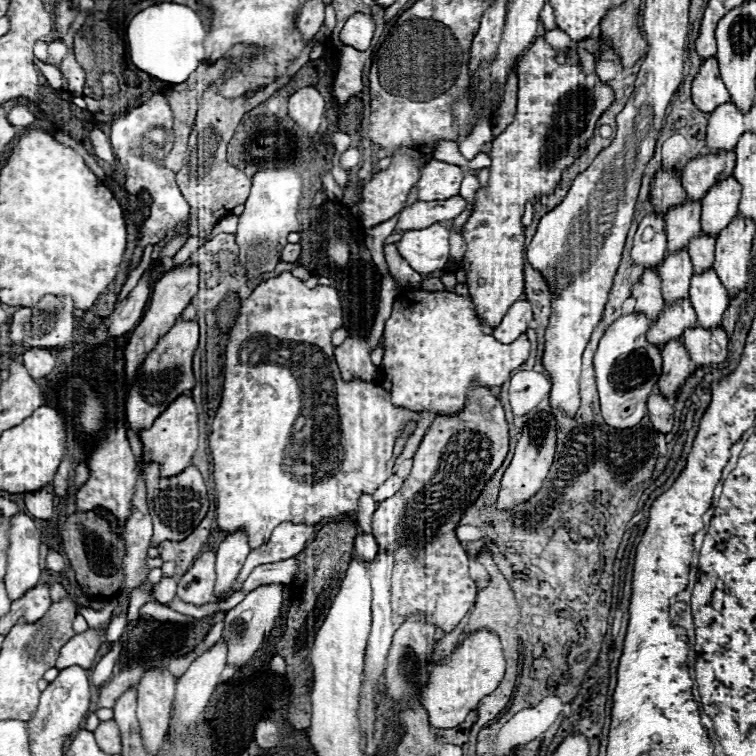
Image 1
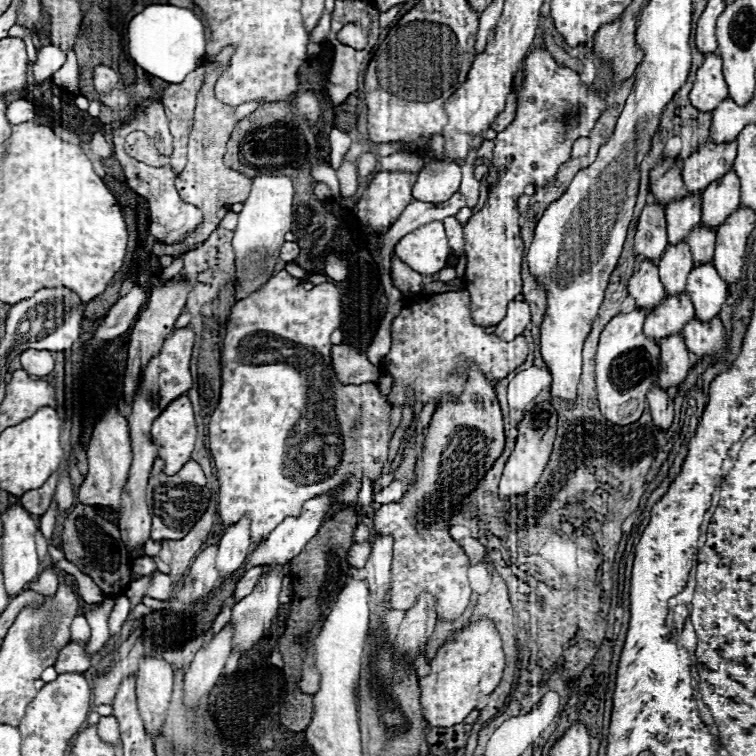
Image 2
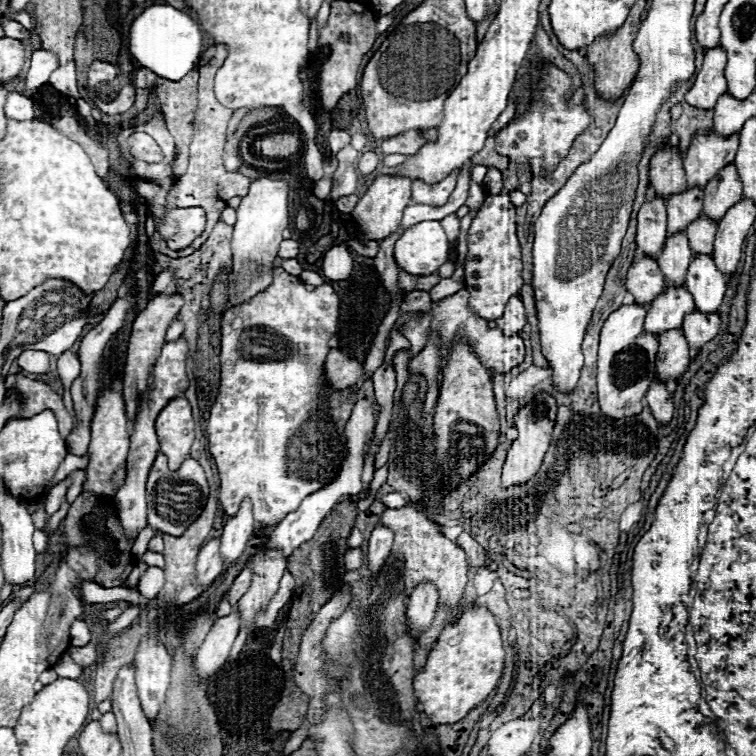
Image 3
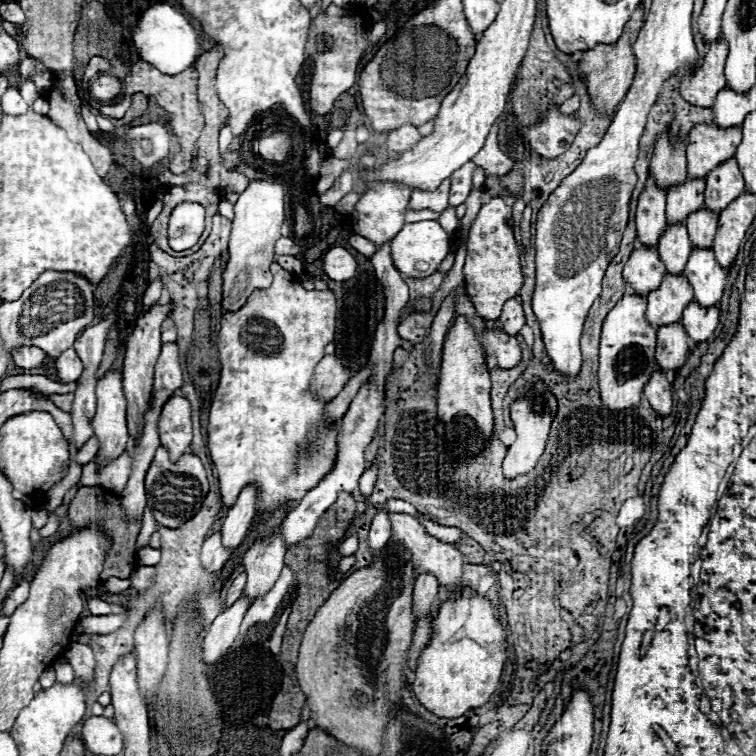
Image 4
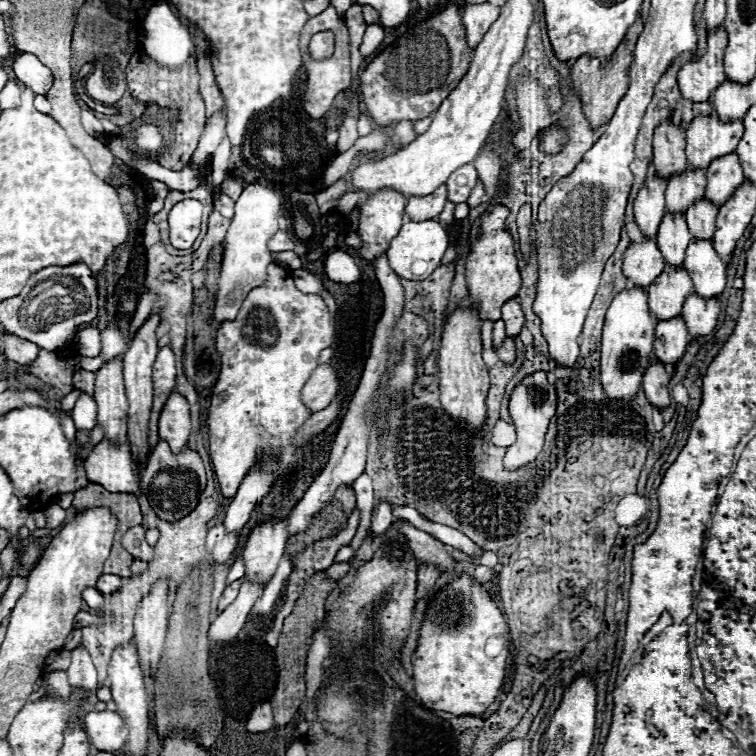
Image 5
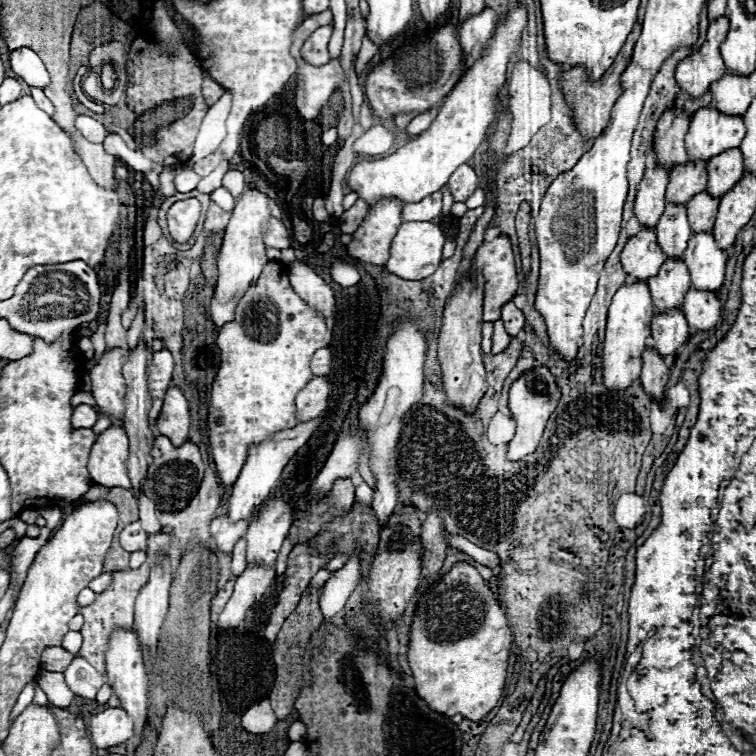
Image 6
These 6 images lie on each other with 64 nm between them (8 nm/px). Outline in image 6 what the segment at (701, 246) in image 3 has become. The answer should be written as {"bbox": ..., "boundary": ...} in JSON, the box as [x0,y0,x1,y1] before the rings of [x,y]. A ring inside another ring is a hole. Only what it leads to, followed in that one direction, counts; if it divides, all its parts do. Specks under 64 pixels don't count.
{"bbox":[688,192,718,232],"boundary":[[[700,192],[688,200],[688,220],[694,232],[712,232],[714,218],[718,212],[718,198],[710,196],[708,192]]]}

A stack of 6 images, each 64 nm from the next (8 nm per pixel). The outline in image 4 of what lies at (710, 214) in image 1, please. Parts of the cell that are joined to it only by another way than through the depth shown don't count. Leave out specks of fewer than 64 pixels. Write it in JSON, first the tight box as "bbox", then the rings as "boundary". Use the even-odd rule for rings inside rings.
{"bbox":[706,158,744,212],"boundary":[[[736,158],[726,160],[720,168],[714,168],[706,176],[706,208],[714,212],[722,212],[732,200],[736,200],[744,192],[744,178],[740,176],[740,168]]]}

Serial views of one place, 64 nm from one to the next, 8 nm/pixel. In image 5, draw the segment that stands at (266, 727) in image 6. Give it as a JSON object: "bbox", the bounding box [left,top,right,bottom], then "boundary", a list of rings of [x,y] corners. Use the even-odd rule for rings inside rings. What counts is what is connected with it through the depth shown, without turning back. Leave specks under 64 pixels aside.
{"bbox":[246,702,274,732],"boundary":[[[268,702],[254,706],[254,710],[250,712],[248,720],[246,720],[246,730],[248,732],[268,732],[274,728],[274,720],[272,720],[272,708]]]}

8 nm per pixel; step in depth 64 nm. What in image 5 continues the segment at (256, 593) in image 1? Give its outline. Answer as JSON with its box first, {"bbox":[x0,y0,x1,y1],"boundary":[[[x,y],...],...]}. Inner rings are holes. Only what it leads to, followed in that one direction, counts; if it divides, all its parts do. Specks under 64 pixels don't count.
{"bbox":[244,518,286,582],"boundary":[[[272,518],[260,526],[254,526],[248,534],[248,542],[244,548],[246,576],[254,582],[268,582],[278,568],[286,540],[286,518]]]}

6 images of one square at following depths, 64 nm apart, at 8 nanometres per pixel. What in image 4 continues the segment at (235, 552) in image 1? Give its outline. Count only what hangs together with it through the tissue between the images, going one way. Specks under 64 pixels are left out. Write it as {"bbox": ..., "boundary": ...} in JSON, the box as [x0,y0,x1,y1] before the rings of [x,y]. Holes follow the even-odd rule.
{"bbox":[222,486,256,550],"boundary":[[[248,486],[240,492],[236,504],[228,510],[224,522],[222,522],[222,542],[224,546],[228,546],[230,550],[236,550],[250,524],[252,524],[252,518],[254,518],[254,512],[256,512],[256,486]]]}

